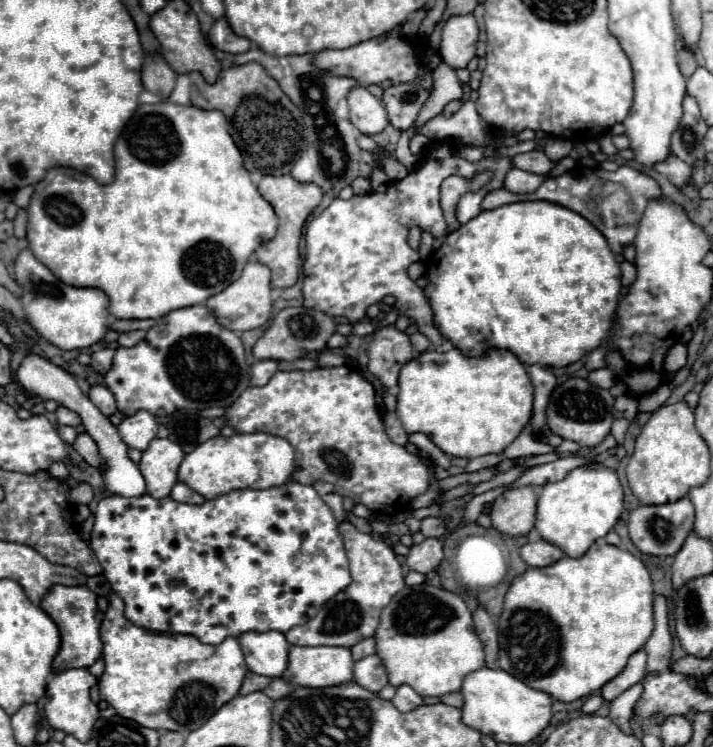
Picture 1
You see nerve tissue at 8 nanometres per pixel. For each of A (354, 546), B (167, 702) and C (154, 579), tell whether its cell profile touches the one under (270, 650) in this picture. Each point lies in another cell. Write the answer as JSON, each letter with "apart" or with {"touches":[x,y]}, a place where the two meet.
{"A":{"touches":[286,639]},"B":{"touches":[242,653]},"C":{"touches":[261,631]}}

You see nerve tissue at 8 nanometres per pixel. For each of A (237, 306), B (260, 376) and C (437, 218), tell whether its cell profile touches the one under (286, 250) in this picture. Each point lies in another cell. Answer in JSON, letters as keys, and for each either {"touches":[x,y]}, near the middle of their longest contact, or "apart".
{"A":{"touches":[267,268]},"B":"apart","C":{"touches":[300,266]}}

